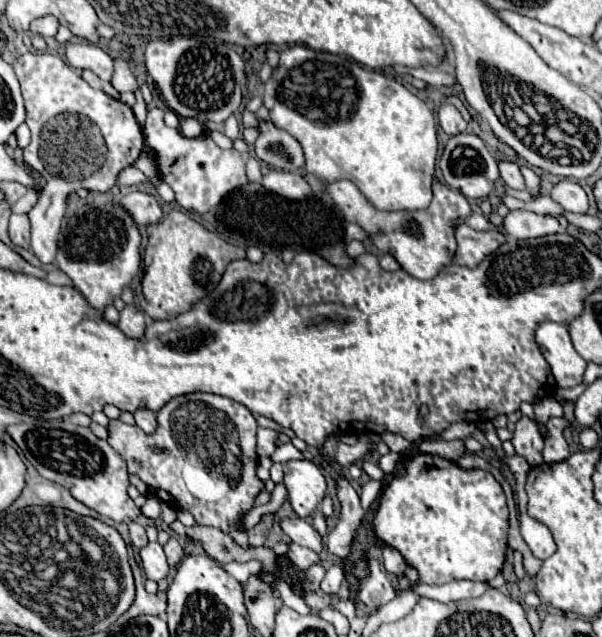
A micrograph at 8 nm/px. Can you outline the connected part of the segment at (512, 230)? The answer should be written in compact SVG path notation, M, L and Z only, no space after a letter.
M509 210L503 218L503 230L513 238L537 238L545 234L555 234L561 230L555 216L535 214L529 210Z

